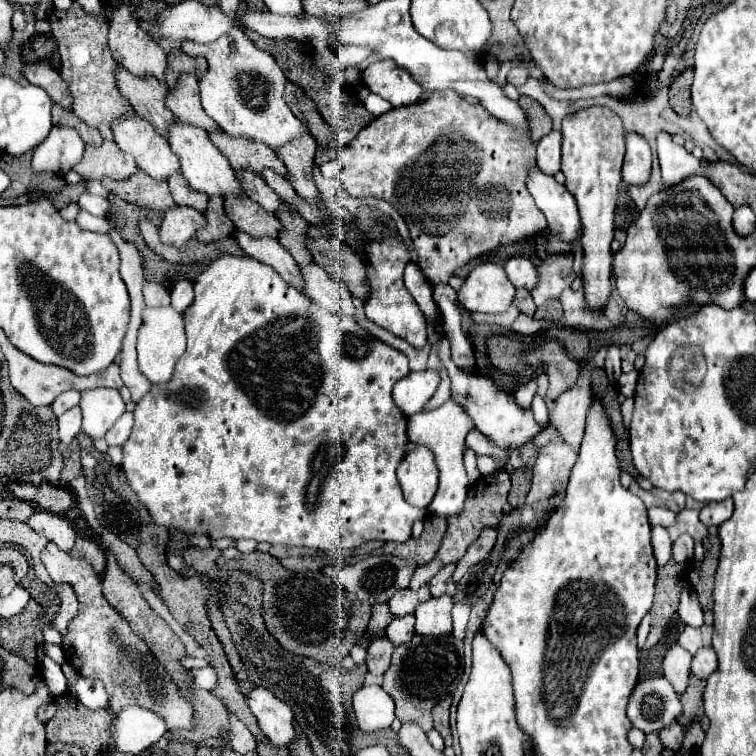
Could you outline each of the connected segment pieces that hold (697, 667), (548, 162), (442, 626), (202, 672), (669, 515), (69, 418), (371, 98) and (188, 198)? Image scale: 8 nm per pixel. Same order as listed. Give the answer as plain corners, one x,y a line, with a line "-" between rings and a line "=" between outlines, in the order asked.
700,649
692,659
692,673
698,679
708,679
718,669
718,659
712,649
=
550,131
538,143
538,167
546,175
554,175
560,171
560,133
=
442,595
438,599
430,599
420,603
414,617
416,617
416,633
420,635
450,635
452,633
452,597
=
214,667
192,669
192,677
194,677
194,687
200,687
200,689
212,691
218,685
218,673
214,671
=
650,507
648,509
648,519
652,525
662,525
662,527
672,527
678,521
678,515
666,507
=
72,407
66,413
62,413
58,417
58,433
60,433
60,441
62,443
72,443
72,439
80,433
80,425
82,425
82,413
80,407
=
370,93
366,99
364,99
364,107
372,113
372,115
384,115
384,113
388,113
390,109
392,109
392,105
386,101
386,99
382,99
382,97
378,97
378,95
374,95
374,93
=
180,173
170,177
168,185
170,185
170,193
172,193
176,205
180,205
180,207
196,207
196,211
200,211
200,213
206,211
206,205
208,205
206,195
194,191

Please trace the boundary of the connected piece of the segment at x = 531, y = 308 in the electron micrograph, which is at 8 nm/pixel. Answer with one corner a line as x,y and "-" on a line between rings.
518,289
518,291
516,291
514,305
516,305
522,313
526,313
526,315
530,315
530,317
532,317
536,311
534,299
532,299
530,291
526,291
526,289

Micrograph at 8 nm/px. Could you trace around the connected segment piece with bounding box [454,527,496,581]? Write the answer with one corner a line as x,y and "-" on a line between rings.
488,527
488,529
486,529
486,531
482,531
482,533
480,533
480,537
478,537
470,547
468,547
466,555
456,563
454,581
460,581
460,579
470,571
470,567
474,567
476,563
484,561
484,559
490,555
490,551
492,551
494,543
496,543
496,529

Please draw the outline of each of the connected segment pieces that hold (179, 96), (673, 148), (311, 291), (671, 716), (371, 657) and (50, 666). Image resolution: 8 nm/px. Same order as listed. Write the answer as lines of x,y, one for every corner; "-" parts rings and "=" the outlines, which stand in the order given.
182,75
178,79
176,87
168,91
166,105
176,115
176,119
182,123
190,123
206,131
220,131
220,127
214,121
210,121
210,117
202,109
200,87
194,75
=
658,133
658,159
662,169
662,181
666,187
678,185
682,179
696,175
700,169
700,159
690,155
682,145
676,145
668,133
=
316,263
306,265
300,269
306,279
306,297
310,297
316,305
338,313
338,315
356,315
356,307
352,303
352,295
346,289
344,283
334,281
326,275
324,269
320,269
=
666,677
640,681
630,695
628,719
644,733
662,731
676,723
682,713
682,703
=
382,637
382,639
374,639
368,647
368,657
366,657
366,665
368,665
368,673
372,675
384,675
386,669
390,667
390,657
394,653
394,645
=
44,657
42,661
42,677
48,683
50,691
54,691
54,695
62,695
66,691
66,677
60,665
56,665
50,657

